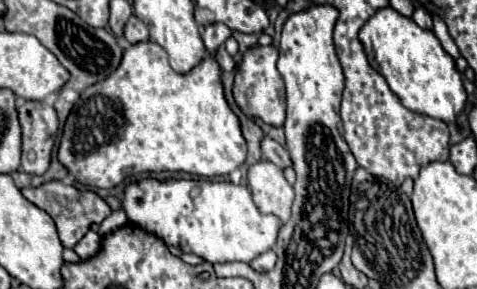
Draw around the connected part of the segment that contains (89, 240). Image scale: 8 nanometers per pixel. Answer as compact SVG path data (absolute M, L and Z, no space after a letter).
M89 229L89 231L83 235L83 239L73 247L73 251L79 255L81 261L87 261L89 257L93 257L93 255L99 251L99 247L101 247L101 235Z

